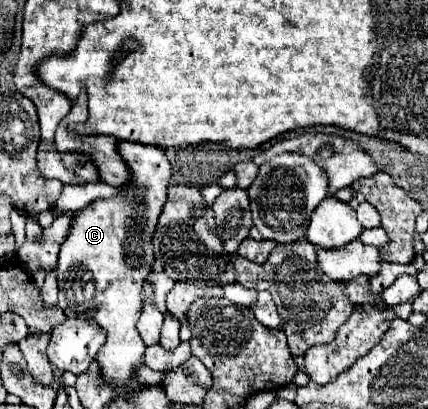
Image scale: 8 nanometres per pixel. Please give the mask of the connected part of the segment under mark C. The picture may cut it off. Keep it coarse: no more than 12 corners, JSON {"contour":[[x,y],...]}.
{"contour":[[118,142],[130,180],[74,212],[58,306],[108,332],[104,380],[146,346],[142,284],[172,166]]}

